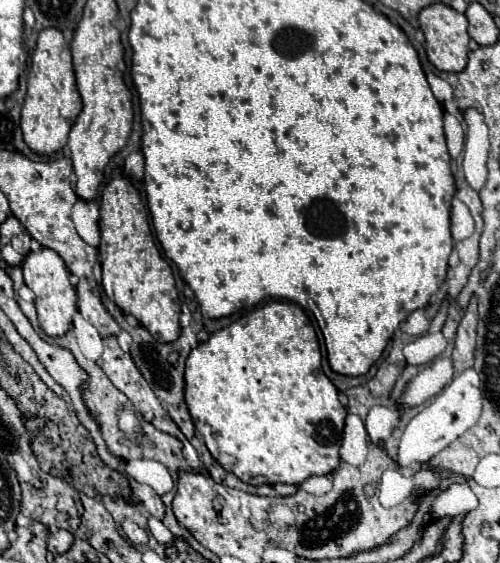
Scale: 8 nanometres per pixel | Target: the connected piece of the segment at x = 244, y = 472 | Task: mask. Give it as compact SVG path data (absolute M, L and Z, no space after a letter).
M272 300L214 332L190 352L184 382L186 406L210 454L246 484L282 482L298 486L310 476L338 468L346 410L338 400L336 386L322 372L314 326L298 304Z

